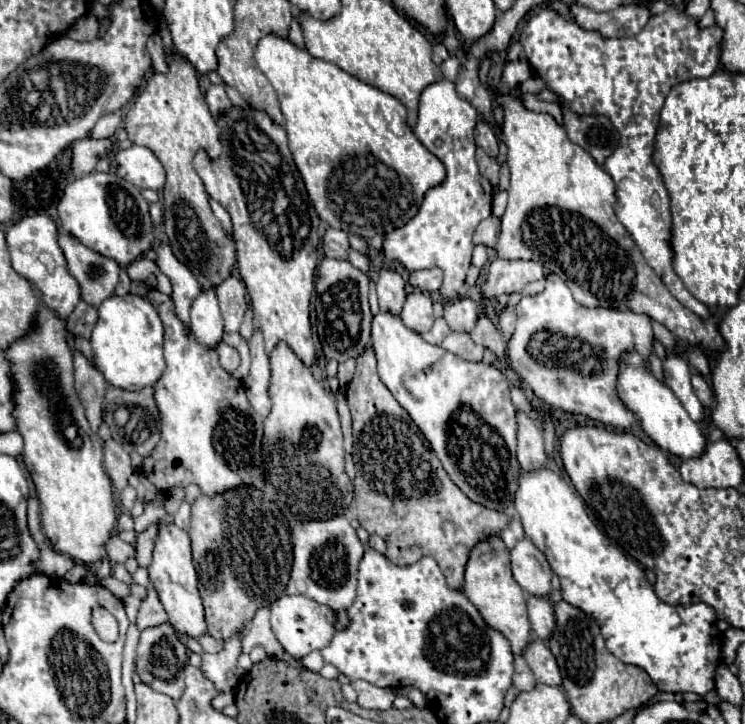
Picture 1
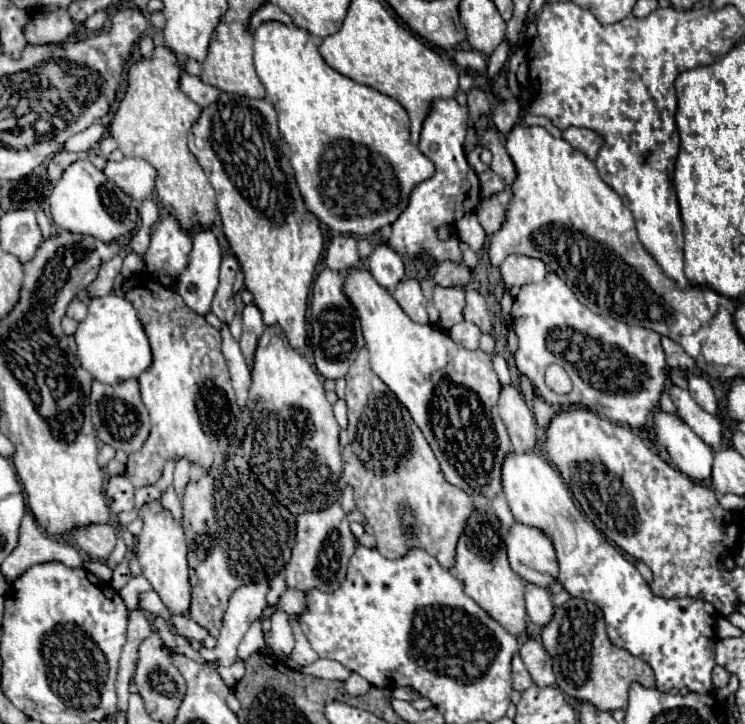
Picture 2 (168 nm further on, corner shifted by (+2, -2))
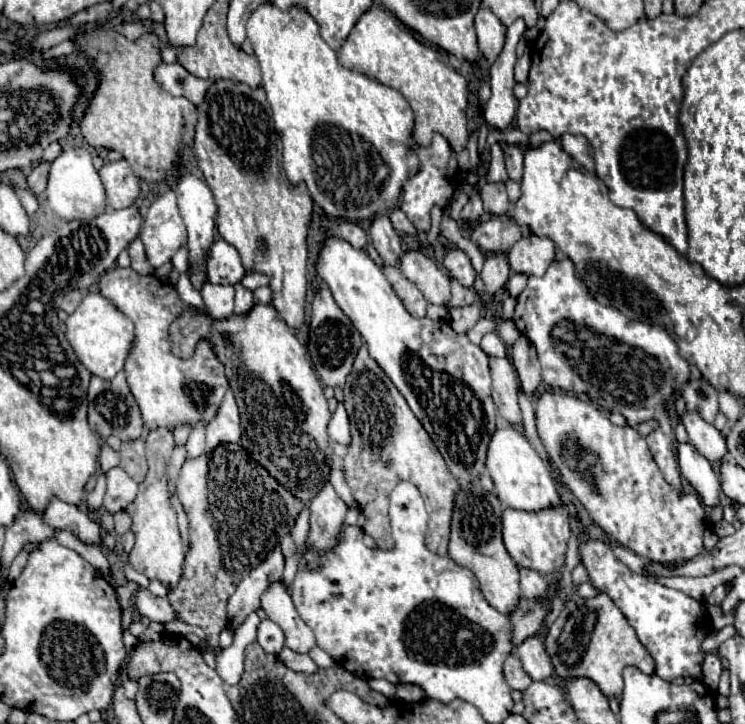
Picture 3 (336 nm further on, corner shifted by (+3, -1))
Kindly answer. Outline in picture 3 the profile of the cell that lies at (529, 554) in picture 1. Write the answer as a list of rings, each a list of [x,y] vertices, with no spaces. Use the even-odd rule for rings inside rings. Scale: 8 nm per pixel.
[[[562,503],[558,507],[546,507],[542,511],[518,511],[508,507],[502,513],[504,545],[518,567],[528,567],[536,569],[538,573],[552,575],[564,567],[566,543],[572,535],[574,521],[578,521],[578,509],[574,503]]]

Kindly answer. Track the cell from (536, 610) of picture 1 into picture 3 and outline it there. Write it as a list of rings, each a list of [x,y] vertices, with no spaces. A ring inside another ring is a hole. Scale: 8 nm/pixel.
[[[520,569],[520,591],[522,597],[526,599],[538,599],[544,597],[548,589],[548,581],[544,579],[542,573],[538,571],[530,571],[530,569]]]

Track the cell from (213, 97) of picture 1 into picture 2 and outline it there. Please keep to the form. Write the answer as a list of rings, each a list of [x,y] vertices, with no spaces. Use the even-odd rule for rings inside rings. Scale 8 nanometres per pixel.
[[[187,72],[181,74],[181,90],[193,102],[197,102],[201,108],[207,108],[207,104],[213,104],[217,100],[217,96],[219,96],[219,90],[215,86],[205,84],[205,82],[201,82],[199,78],[195,78],[195,76],[187,74]]]

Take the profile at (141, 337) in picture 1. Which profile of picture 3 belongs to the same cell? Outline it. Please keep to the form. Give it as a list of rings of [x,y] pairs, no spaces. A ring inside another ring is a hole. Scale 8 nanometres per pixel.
[[[90,291],[76,307],[76,311],[68,315],[66,339],[72,345],[74,353],[78,355],[80,363],[92,375],[98,375],[102,379],[112,379],[118,371],[124,369],[124,361],[134,339],[134,325],[122,311],[118,311],[98,291]]]

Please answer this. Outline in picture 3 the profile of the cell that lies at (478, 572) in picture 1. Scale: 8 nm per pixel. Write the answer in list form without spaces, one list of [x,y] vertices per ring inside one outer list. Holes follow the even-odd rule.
[[[470,483],[458,491],[454,513],[452,513],[452,533],[448,545],[448,557],[454,559],[458,565],[468,567],[480,581],[480,589],[484,599],[498,611],[510,613],[518,599],[518,565],[508,555],[502,543],[502,503],[494,491],[482,491],[480,485]]]

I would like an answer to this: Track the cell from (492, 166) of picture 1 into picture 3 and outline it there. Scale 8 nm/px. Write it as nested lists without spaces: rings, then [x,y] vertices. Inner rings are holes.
[[[492,151],[490,169],[488,169],[488,177],[486,179],[490,183],[498,183],[498,181],[506,181],[508,179],[508,173],[506,173],[506,167],[504,167],[504,155],[500,151]]]

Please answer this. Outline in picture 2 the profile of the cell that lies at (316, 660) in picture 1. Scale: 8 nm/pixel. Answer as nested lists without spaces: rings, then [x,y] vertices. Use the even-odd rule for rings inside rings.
[[[293,616],[293,618],[295,618],[295,624],[293,624],[293,628],[295,628],[295,648],[293,648],[293,652],[291,652],[291,658],[293,658],[297,664],[301,664],[301,666],[309,666],[309,664],[317,662],[319,656],[315,654],[315,650],[313,650],[311,644],[307,642],[305,634],[301,632],[301,626],[299,626],[299,622],[297,622],[297,616]]]

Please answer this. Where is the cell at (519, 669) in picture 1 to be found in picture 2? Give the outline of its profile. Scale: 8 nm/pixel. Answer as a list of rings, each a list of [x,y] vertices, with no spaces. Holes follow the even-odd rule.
[[[513,656],[513,668],[511,668],[511,672],[513,672],[513,688],[517,692],[523,692],[523,690],[527,690],[533,684],[533,680],[531,680],[531,676],[529,676],[529,672],[527,672],[527,668],[521,662],[519,656]]]

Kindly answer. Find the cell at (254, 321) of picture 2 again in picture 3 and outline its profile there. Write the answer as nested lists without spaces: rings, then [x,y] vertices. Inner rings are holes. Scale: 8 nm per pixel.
[[[236,283],[234,291],[236,291],[236,295],[234,295],[234,313],[242,315],[242,313],[250,311],[252,305],[254,305],[252,289],[246,289],[242,283]]]

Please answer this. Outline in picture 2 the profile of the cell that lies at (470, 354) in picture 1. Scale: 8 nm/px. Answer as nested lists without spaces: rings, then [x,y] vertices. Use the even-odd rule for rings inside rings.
[[[461,322],[461,324],[455,324],[451,330],[449,330],[449,336],[451,340],[455,340],[457,344],[461,344],[463,348],[467,350],[475,350],[479,348],[479,328],[471,322]]]

